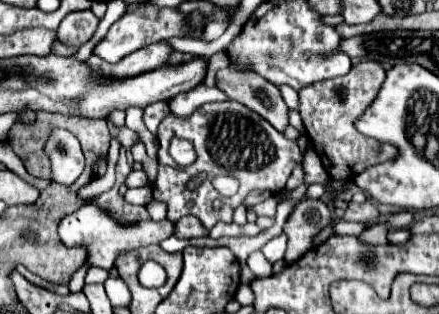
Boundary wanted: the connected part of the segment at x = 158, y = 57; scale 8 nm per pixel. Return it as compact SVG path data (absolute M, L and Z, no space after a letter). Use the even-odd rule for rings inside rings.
M158 41L154 45L138 49L136 53L130 53L128 57L124 57L124 61L118 61L114 65L100 61L100 57L96 57L96 55L92 55L88 59L88 65L94 71L102 71L110 79L124 79L124 77L134 77L136 73L152 71L152 69L166 65L172 51L174 49L168 45L168 41Z

